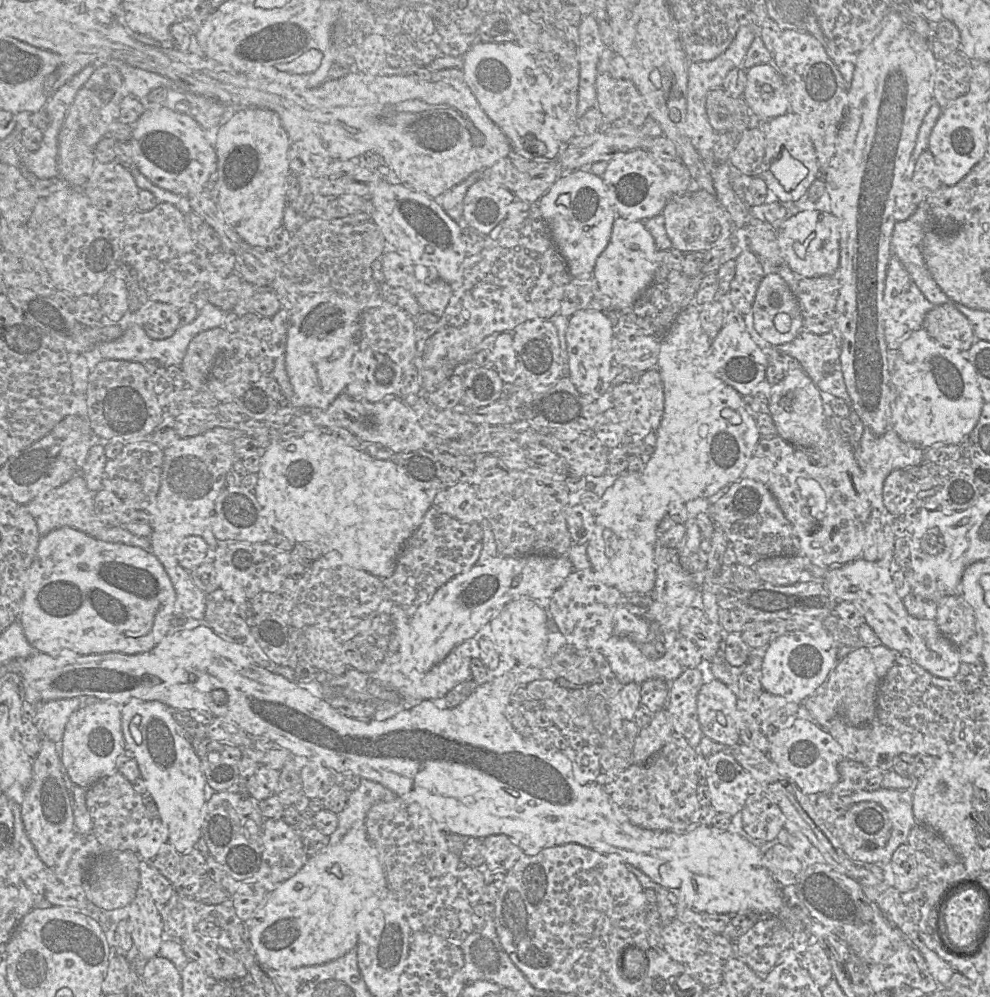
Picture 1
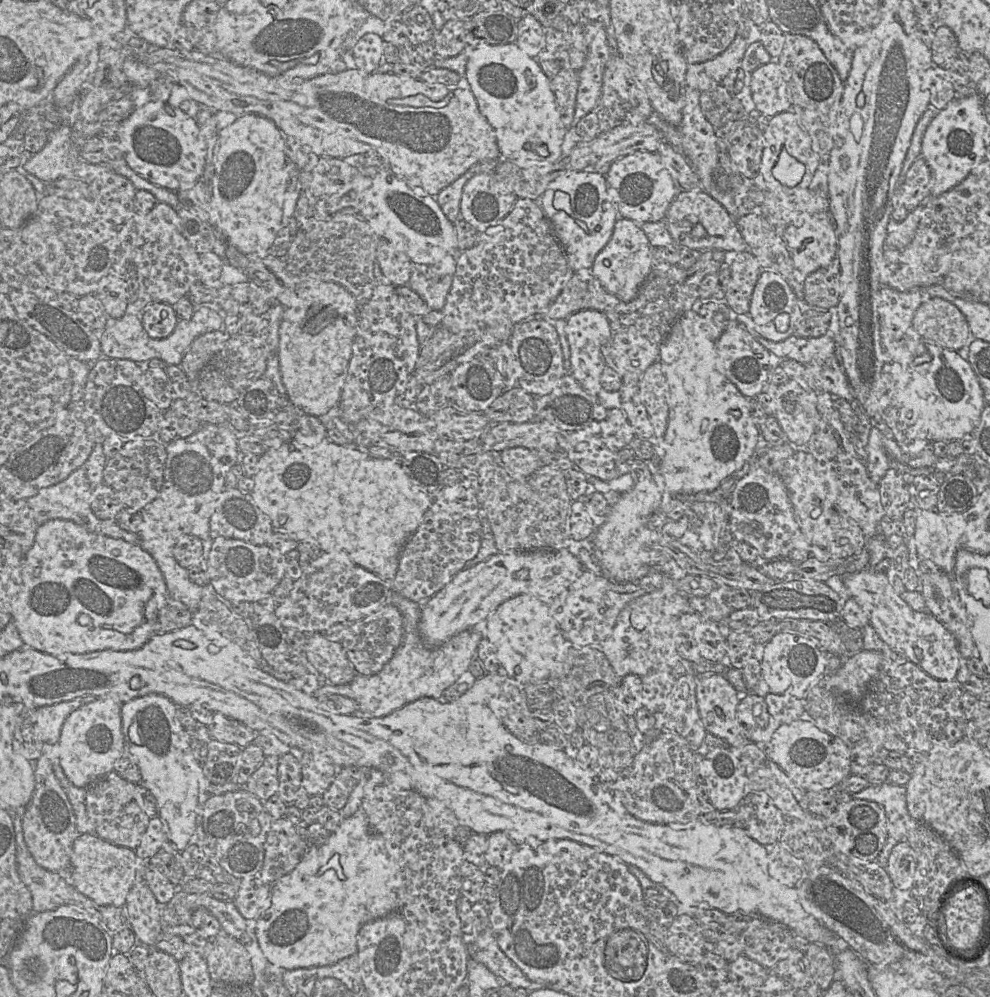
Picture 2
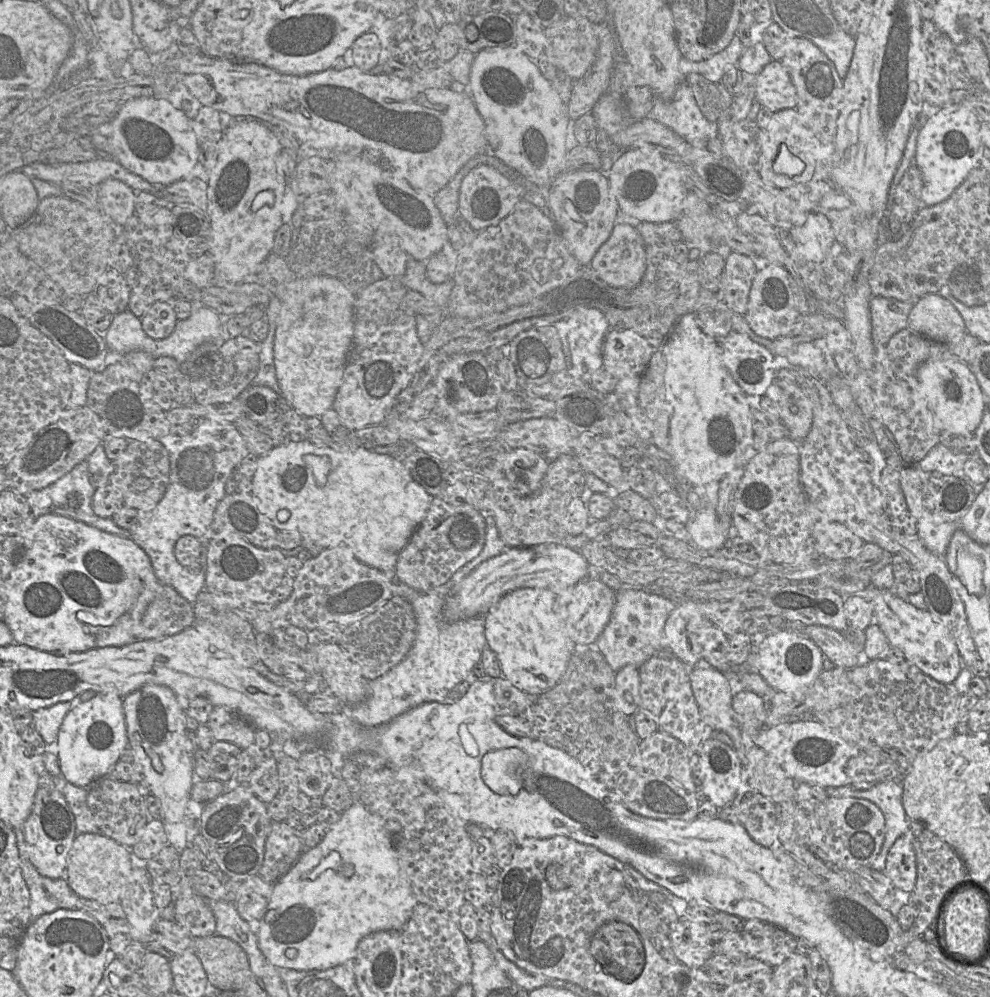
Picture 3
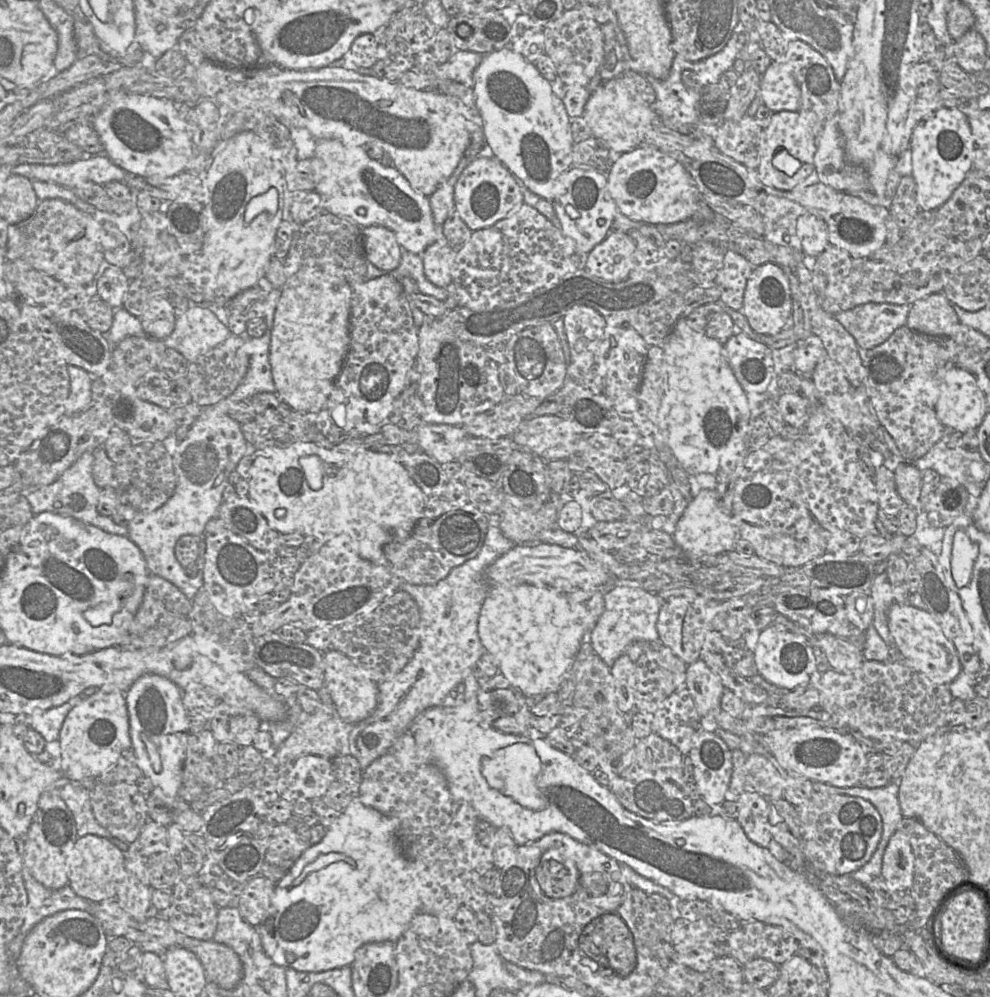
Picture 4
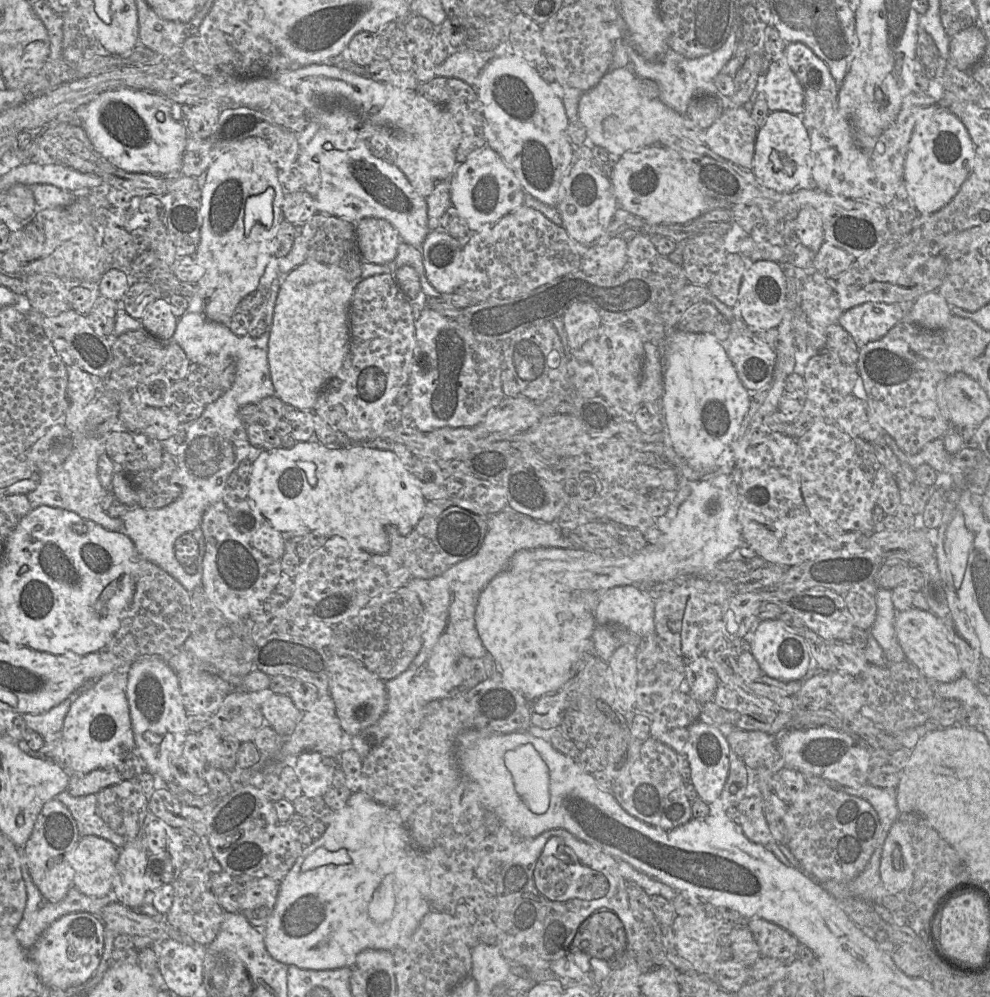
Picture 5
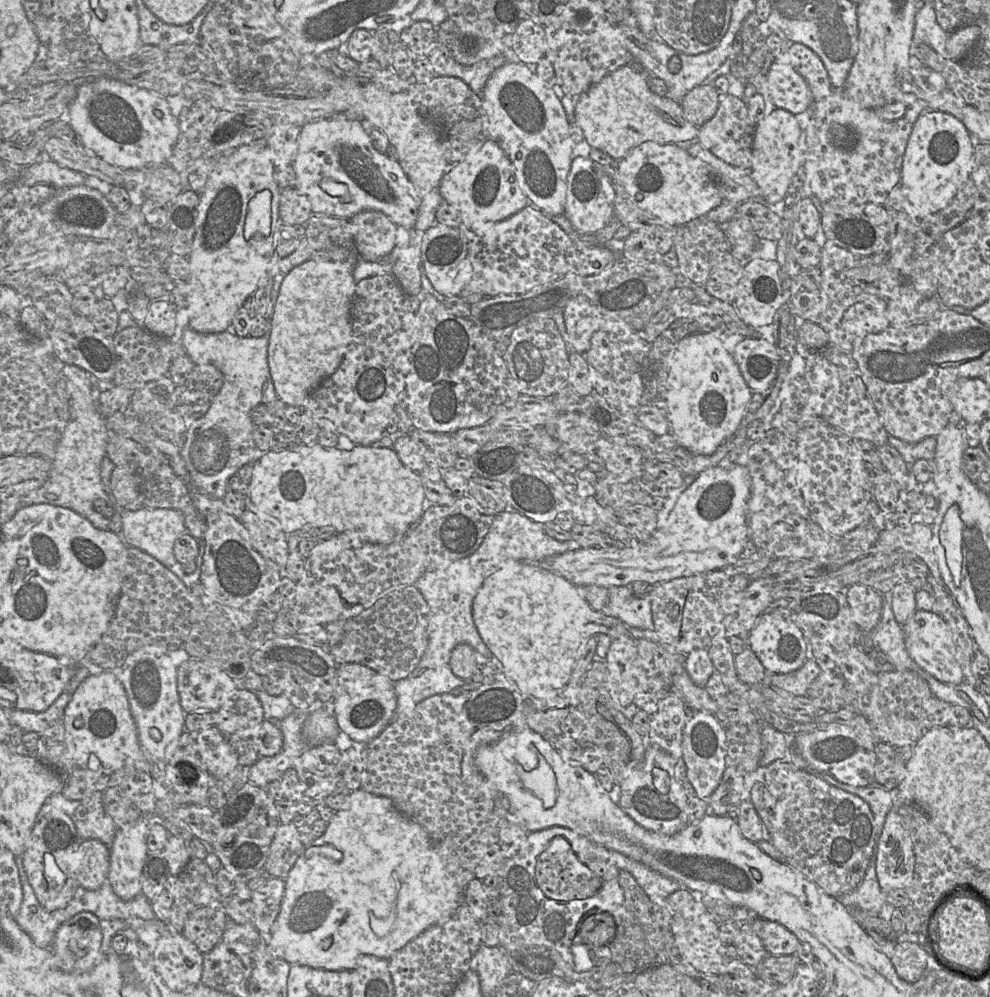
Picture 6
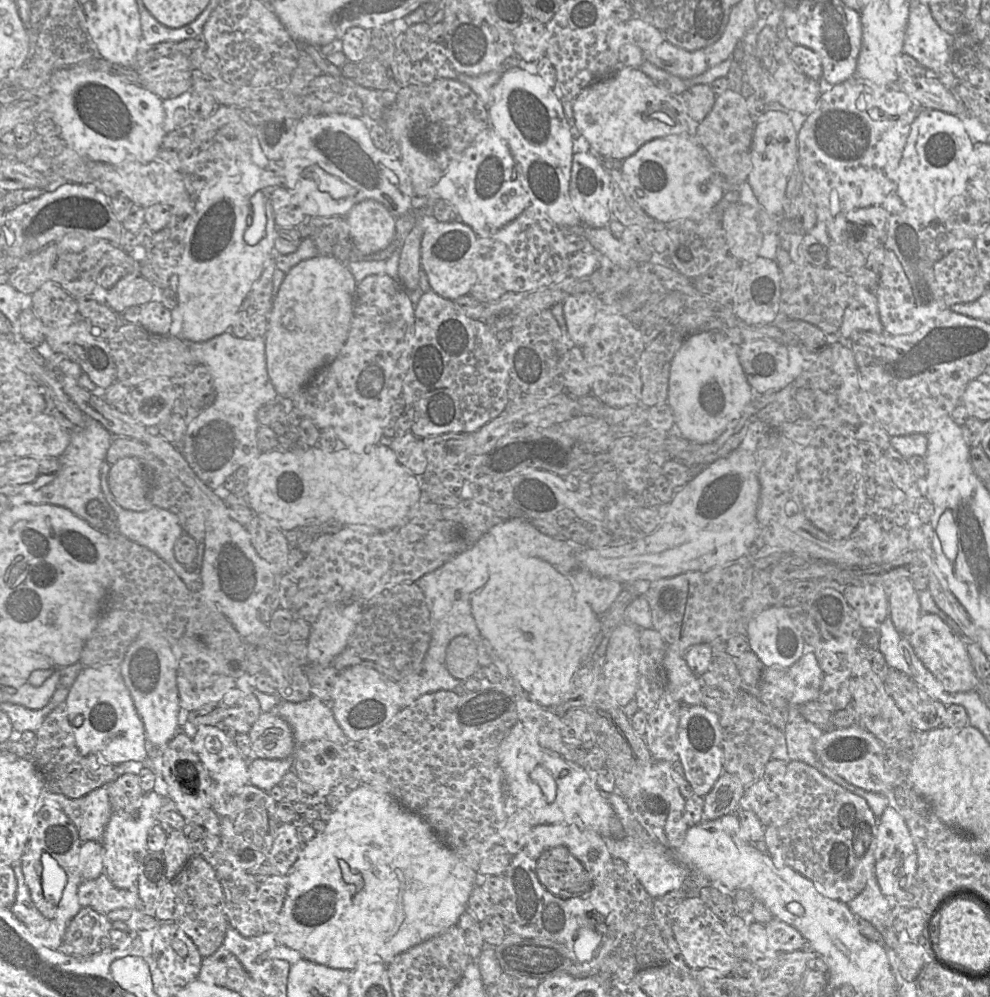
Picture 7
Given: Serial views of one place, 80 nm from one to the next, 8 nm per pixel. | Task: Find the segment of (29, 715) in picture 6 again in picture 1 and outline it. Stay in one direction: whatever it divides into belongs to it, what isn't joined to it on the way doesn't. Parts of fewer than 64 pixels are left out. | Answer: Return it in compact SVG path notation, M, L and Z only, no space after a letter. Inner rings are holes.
M78 697L46 701L35 725L43 738L54 743L61 742L70 716L80 707Z

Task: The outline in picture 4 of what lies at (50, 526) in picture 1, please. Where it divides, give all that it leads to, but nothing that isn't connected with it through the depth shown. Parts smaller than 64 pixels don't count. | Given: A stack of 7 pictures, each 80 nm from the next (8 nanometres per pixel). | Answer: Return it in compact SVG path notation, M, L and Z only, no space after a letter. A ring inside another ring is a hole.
M87 451L51 484L28 490L25 493L25 497L30 504L32 513L36 515L46 511L69 516L99 527L108 533L128 536L127 527L115 523L110 516L103 516L97 511L97 503L101 489L95 484L93 479L93 463L93 451Z

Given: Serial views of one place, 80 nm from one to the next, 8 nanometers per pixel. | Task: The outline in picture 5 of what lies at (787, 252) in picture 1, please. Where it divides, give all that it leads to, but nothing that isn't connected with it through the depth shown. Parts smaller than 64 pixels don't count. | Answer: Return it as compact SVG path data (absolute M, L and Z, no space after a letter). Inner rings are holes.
M810 206L802 207L796 214L795 235L800 243L816 253L824 243L822 220Z

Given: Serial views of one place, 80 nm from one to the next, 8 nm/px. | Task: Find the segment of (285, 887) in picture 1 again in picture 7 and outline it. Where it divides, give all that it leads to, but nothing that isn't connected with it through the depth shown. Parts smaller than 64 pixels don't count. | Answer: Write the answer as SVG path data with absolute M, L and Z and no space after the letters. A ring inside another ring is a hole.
M365 785L349 791L346 798L334 809L325 829L304 844L287 878L287 894L279 915L278 929L275 932L277 944L296 950L304 959L317 964L350 971L354 971L360 965L373 963L389 965L400 953L456 925L460 916L468 910L468 899L472 889L475 885L480 884L481 880L478 872L468 867L451 848L445 845L420 815L403 807L390 794Z

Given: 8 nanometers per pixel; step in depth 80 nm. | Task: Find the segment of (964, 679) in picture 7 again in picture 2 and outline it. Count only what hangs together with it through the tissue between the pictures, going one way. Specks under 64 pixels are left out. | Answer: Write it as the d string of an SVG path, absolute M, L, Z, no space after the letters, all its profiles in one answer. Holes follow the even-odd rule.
M866 568L842 576L842 582L868 616L869 624L892 651L905 657L935 679L956 679L961 664L967 661L961 656L956 638L931 613L913 610L895 592L885 572Z

